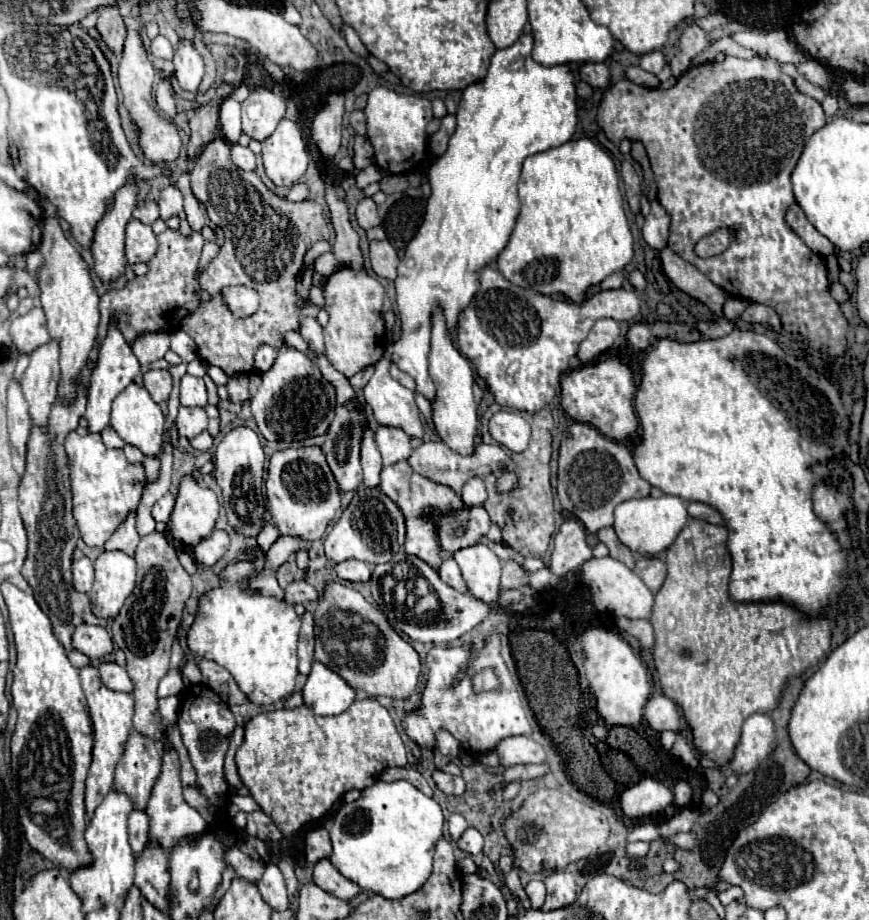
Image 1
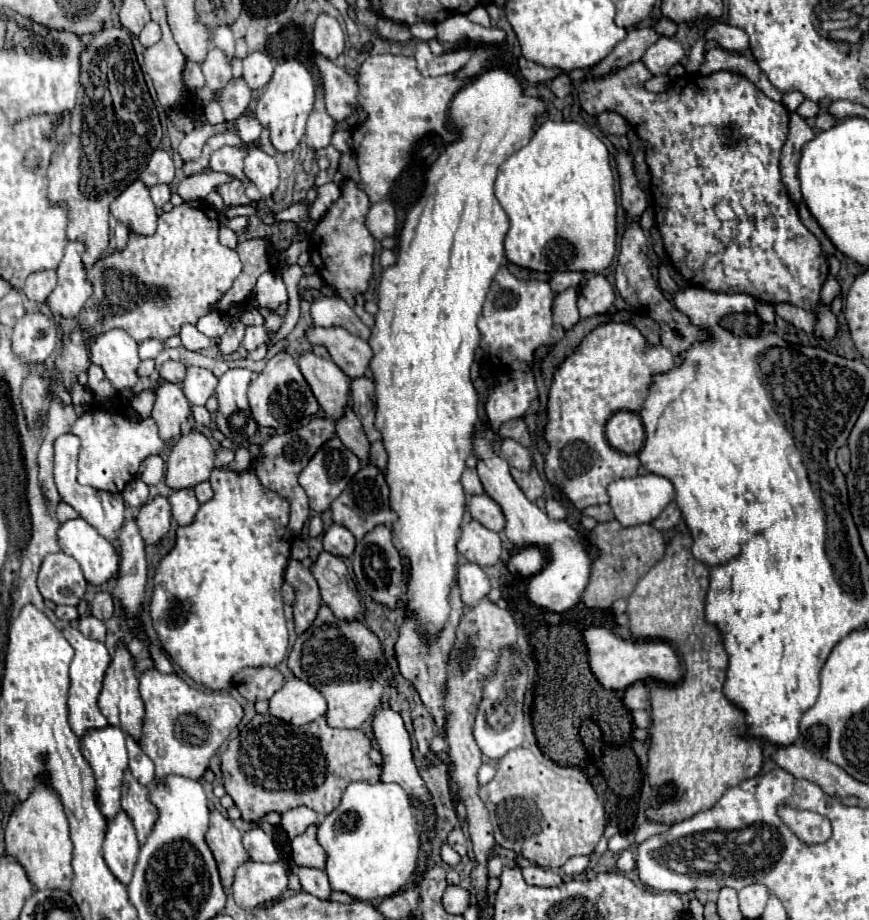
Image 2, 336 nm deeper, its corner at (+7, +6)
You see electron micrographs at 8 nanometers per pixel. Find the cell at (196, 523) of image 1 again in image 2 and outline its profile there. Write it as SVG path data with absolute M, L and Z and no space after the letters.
M200 430L184 432L170 452L166 484L180 490L208 480L214 468L214 458L216 450Z

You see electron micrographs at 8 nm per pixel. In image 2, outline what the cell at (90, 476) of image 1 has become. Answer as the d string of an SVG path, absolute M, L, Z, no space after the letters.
M94 406L78 416L70 432L80 438L78 482L106 492L122 492L124 486L136 478L140 462L152 454L160 454L164 446L152 418L136 416L132 420L126 414L112 412L104 406Z

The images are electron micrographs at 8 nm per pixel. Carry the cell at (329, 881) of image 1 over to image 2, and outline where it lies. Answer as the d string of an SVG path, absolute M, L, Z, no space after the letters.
M308 826L304 834L300 834L292 840L292 860L298 866L324 868L326 854L316 840L316 826Z

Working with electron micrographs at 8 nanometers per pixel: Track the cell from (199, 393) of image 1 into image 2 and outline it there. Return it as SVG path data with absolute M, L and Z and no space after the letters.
M188 368L184 380L184 396L192 406L204 406L214 394L218 378L206 368Z

